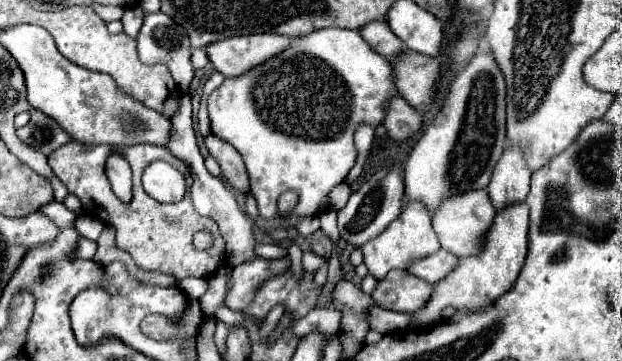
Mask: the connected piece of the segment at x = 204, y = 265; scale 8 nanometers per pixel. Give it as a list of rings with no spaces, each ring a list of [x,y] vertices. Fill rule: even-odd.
[[[70,142],[70,144],[64,144],[62,148],[58,148],[58,152],[50,154],[48,164],[54,170],[54,174],[62,180],[62,184],[68,188],[68,192],[80,198],[84,212],[88,216],[98,216],[98,220],[102,220],[104,224],[115,227],[116,246],[126,250],[142,270],[158,270],[162,274],[172,274],[178,280],[184,276],[210,276],[210,274],[214,274],[212,270],[216,270],[226,260],[226,256],[224,256],[226,246],[218,234],[216,222],[210,218],[202,218],[194,212],[190,194],[186,194],[176,204],[160,204],[154,198],[150,198],[142,188],[142,180],[140,180],[142,172],[154,160],[164,160],[164,162],[172,164],[174,168],[178,168],[186,176],[186,182],[190,186],[192,176],[190,176],[190,170],[186,168],[186,164],[182,160],[174,158],[168,148],[146,148],[146,144],[118,148],[118,152],[124,154],[124,158],[130,162],[132,174],[134,174],[134,196],[128,204],[122,204],[116,198],[110,188],[108,178],[106,178],[106,172],[104,172],[106,158],[112,154],[110,146],[94,146],[88,150],[82,144]],[[202,228],[210,228],[210,232],[216,238],[216,244],[210,250],[198,252],[192,246],[192,236],[194,236],[194,232],[198,232]]]

